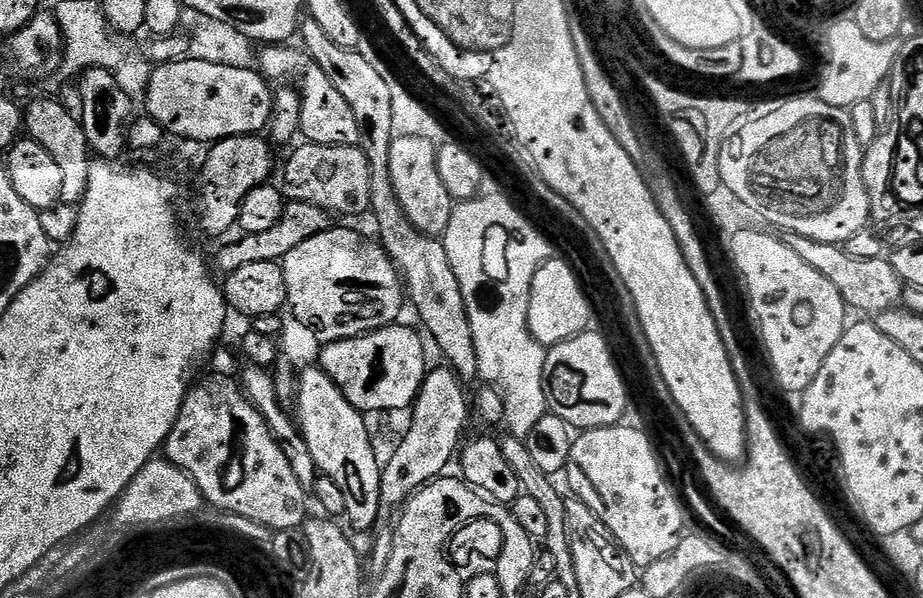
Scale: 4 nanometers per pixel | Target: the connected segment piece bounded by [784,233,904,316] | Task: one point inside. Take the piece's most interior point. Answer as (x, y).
(871, 285)

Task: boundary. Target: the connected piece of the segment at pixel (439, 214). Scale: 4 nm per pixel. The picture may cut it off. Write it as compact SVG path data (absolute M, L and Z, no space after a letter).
M396 136L390 146L390 178L394 182L394 194L398 194L402 210L406 210L406 218L428 236L440 238L446 226L450 226L454 202L450 194L446 194L446 186L442 186L442 178L438 175L436 150L437 145L426 138Z

